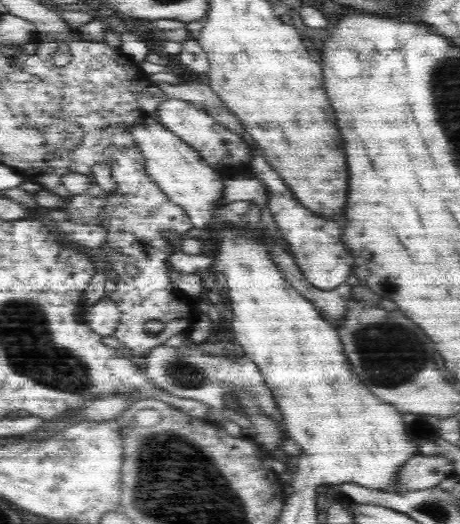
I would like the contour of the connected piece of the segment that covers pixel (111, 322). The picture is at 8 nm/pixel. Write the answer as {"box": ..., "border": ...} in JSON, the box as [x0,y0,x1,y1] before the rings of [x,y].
{"box":[84,295,121,337],"border":[[[107,295],[94,305],[88,307],[87,314],[84,314],[84,321],[97,334],[111,337],[121,317],[117,305]]]}

